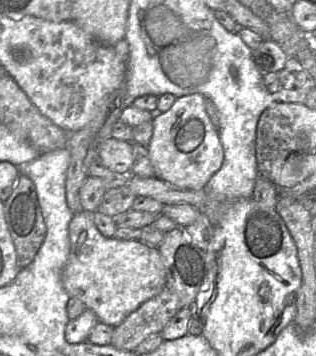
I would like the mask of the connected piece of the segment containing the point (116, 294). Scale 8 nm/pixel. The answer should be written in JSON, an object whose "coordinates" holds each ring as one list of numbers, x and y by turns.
{"coordinates":[[81,211,74,214,70,221,70,253,62,272,62,283,70,297,83,301,87,308,95,312,100,322,116,327,130,313,163,290,166,285,166,270,157,248,149,247,140,240,103,236,94,222,95,212]]}

